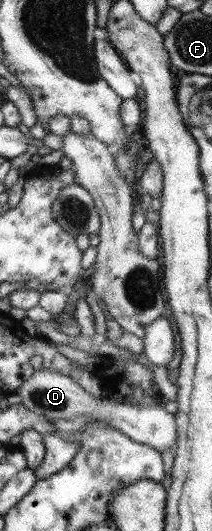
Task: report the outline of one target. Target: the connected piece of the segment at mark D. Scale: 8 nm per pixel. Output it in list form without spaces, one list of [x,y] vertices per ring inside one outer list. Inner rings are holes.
[[[35,367],[33,374],[19,386],[16,395],[21,399],[21,404],[31,412],[55,420],[69,420],[78,416],[92,416],[100,418],[111,428],[122,432],[129,440],[146,444],[159,452],[171,448],[173,456],[175,442],[175,423],[173,415],[163,408],[161,400],[155,401],[150,407],[134,406],[130,402],[118,403],[107,396],[94,397],[85,392],[76,382],[68,376],[58,372],[41,371]]]

